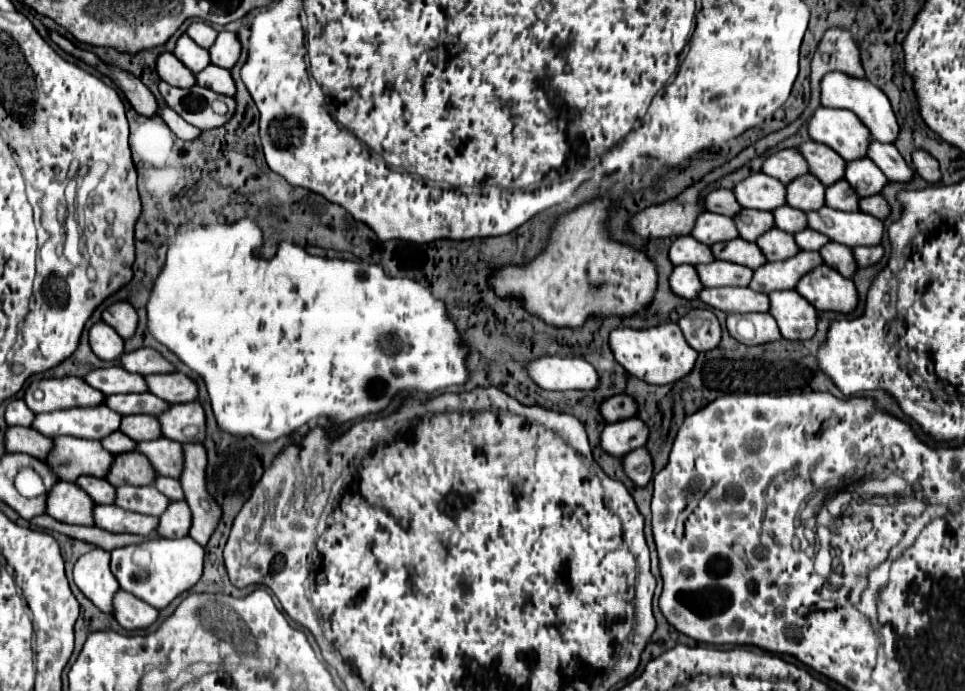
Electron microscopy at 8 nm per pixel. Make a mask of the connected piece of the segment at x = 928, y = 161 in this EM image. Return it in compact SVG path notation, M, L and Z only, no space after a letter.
M914 151L912 161L914 161L916 173L918 173L922 179L926 179L928 183L940 183L940 179L942 179L940 167L938 167L936 159L932 159L926 151Z

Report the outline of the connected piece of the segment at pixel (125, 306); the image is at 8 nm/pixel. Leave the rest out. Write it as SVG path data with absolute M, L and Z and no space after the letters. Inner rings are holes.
M126 301L114 303L110 305L104 313L102 313L104 323L108 323L114 331L118 331L124 339L130 339L138 327L138 315L134 311L134 307Z

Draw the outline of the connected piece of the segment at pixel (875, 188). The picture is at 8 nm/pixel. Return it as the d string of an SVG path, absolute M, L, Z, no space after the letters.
M858 159L850 161L846 165L846 181L854 187L854 191L860 197L870 197L882 193L882 189L888 185L886 175L876 167L870 159Z

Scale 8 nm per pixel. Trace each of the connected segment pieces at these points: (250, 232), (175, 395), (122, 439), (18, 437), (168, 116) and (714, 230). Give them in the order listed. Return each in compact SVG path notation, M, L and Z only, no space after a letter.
M245 217L237 222L232 223L232 225L224 225L224 223L216 223L216 225L188 225L184 229L180 229L174 237L172 237L172 243L170 243L170 249L168 249L168 257L166 257L166 263L164 263L164 271L160 273L160 277L156 279L156 287L152 289L152 295L148 299L148 329L150 333L160 341L164 343L172 353L176 353L180 357L180 361L184 361L192 371L196 371L198 375L202 375L202 379L206 381L206 387L208 387L208 393L210 393L210 399L212 399L212 409L214 409L214 415L216 415L216 421L220 425L220 429L232 433L232 435L254 435L256 439L260 441L276 441L278 437L282 435L288 435L292 433L294 429L298 429L300 425L312 425L318 417L330 417L330 419L342 419L344 421L350 421L350 419L358 419L358 417L366 417L368 413L380 413L382 409L388 407L390 399L400 393L400 391L416 391L416 393L434 393L438 389L446 389L450 385L462 385L466 379L468 379L468 371L466 371L466 365L464 365L464 359L466 359L466 347L462 345L462 339L454 327L454 323L446 317L446 307L444 303L440 303L438 299L432 297L432 293L422 287L420 283L412 281L412 279L404 279L404 277L388 277L384 275L384 267L382 265L372 265L372 263L362 263L362 261L353 259L353 260L344 260L344 259L318 259L318 257L312 257L308 255L308 252L305 248L292 244L292 243L282 243L278 253L272 257L272 261L268 259L260 259L260 263L256 263L256 259L260 258L253 254L252 247L260 247L262 245L262 233L258 233L257 229L260 229L259 226L252 219Z
M184 373L148 375L146 381L150 391L158 397L164 397L168 403L190 403L198 399L198 385Z
M116 431L116 433L108 435L108 439L102 439L102 447L106 451L110 451L112 455L120 455L120 453L126 453L126 451L136 449L136 441L132 441L122 431Z
M8 427L6 431L6 449L10 453L26 453L40 461L46 461L52 451L52 439L40 435L32 427Z
M170 107L160 109L158 113L160 113L160 117L166 121L166 125L172 129L172 133L174 133L176 137L180 137L180 139L184 139L184 141L194 141L194 139L198 139L198 137L202 135L200 129L192 127L190 123L186 123L186 121L184 121L176 111L172 111Z
M706 211L698 217L698 223L692 231L692 237L696 237L700 243L714 245L714 243L720 243L720 241L732 241L740 235L738 235L734 219Z

